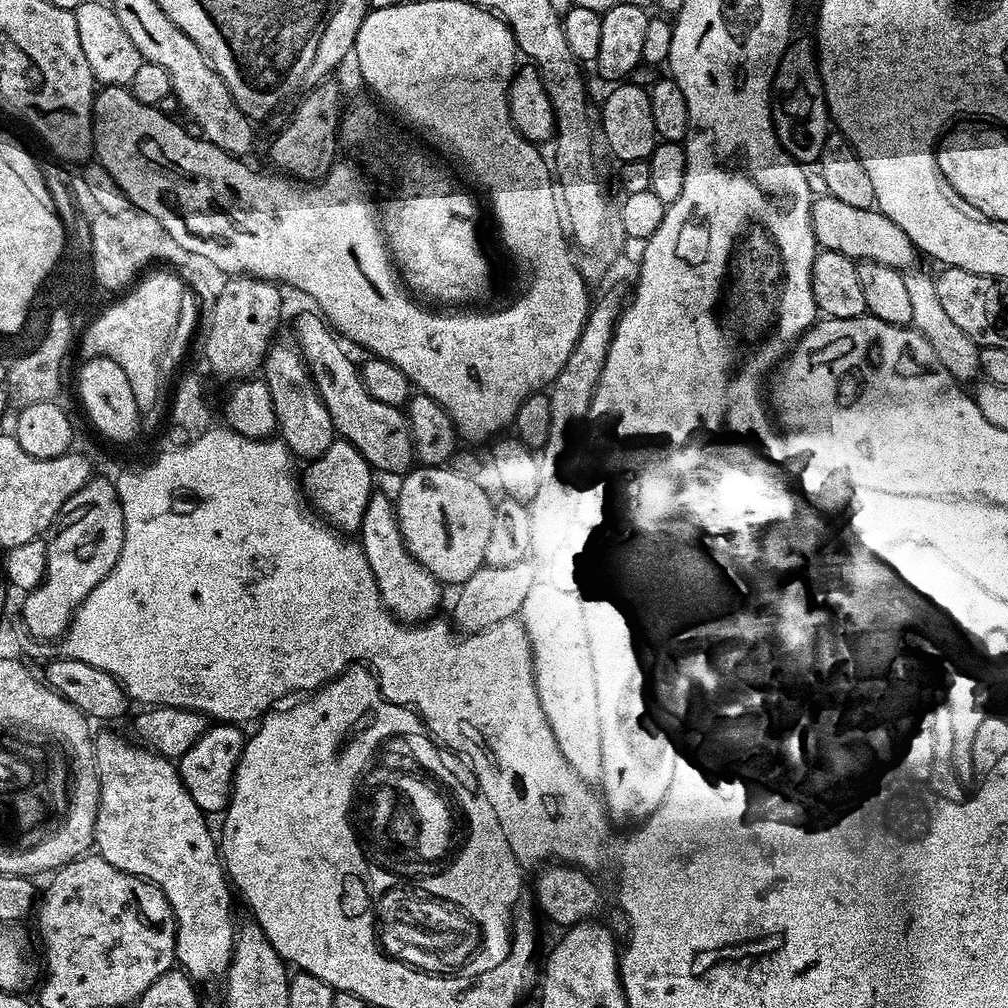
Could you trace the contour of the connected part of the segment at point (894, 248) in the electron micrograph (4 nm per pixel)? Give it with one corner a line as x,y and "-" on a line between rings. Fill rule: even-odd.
829,194
815,197
812,202
812,229
816,243
821,249
838,254
846,254
854,261
873,260
882,266
901,270
912,270
917,267
918,249
912,245
910,238
902,229
890,222
883,212
875,207
858,209
840,202

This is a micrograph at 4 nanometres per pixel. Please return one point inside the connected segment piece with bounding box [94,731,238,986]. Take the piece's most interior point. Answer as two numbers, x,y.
147,825

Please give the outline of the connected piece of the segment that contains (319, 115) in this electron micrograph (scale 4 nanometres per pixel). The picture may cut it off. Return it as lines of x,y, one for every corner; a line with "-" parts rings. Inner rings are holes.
329,78
309,89
299,102
292,118
275,138
270,152
272,160
281,173
305,182
320,180
337,163
336,144
340,142
340,102
342,94
339,86

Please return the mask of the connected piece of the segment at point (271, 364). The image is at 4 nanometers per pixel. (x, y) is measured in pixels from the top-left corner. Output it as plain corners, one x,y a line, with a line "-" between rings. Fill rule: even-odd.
273,343
264,358
262,378
267,382
271,405
274,406
279,437
293,457
311,462
324,454
336,439
336,431
298,348
291,343

